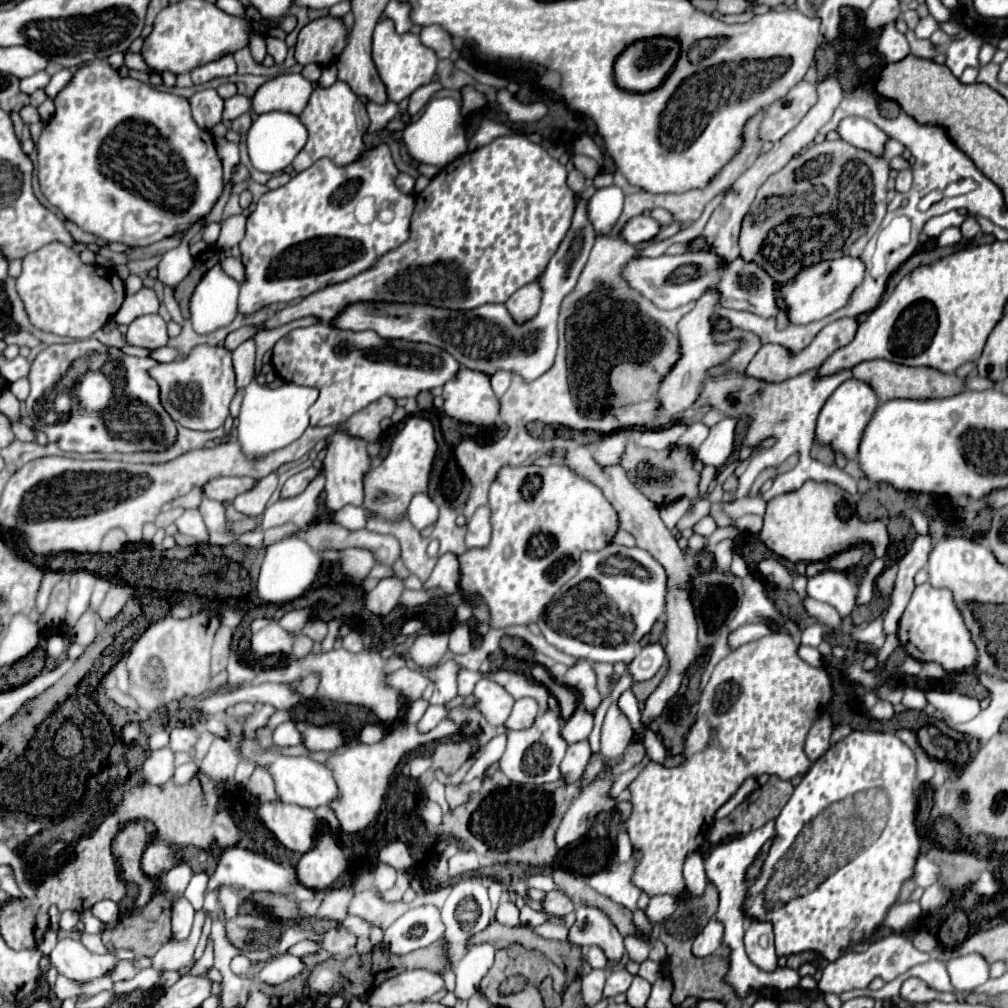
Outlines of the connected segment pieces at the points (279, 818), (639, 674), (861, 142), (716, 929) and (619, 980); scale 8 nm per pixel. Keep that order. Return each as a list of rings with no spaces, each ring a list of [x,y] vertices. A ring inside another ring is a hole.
[[[276,800],[260,804],[258,816],[262,824],[288,850],[302,854],[308,852],[308,848],[312,848],[312,836],[316,836],[316,824],[320,824],[320,820],[312,814],[312,810]]]
[[[660,642],[648,644],[640,650],[640,654],[632,660],[632,664],[628,664],[628,672],[632,674],[636,682],[650,680],[660,670],[664,660],[666,660],[666,654],[664,654],[662,644]]]
[[[856,116],[844,118],[844,120],[838,124],[836,132],[838,132],[838,136],[840,136],[844,142],[848,142],[848,144],[852,144],[852,146],[856,146],[856,148],[868,150],[868,152],[872,152],[874,156],[880,156],[886,140],[888,140],[888,136],[886,136],[880,128],[876,128],[870,120],[856,118]]]
[[[712,918],[694,940],[694,946],[692,946],[694,956],[714,954],[722,944],[722,936],[724,936],[724,928],[720,928],[720,924],[716,924],[716,918]]]
[[[626,968],[610,972],[610,974],[608,974],[608,978],[606,978],[604,996],[610,996],[610,998],[614,998],[616,994],[620,994],[620,992],[626,992],[626,990],[628,990],[628,986],[630,986],[630,982],[632,982],[632,978],[634,978],[634,976],[632,976],[632,974],[630,974]]]

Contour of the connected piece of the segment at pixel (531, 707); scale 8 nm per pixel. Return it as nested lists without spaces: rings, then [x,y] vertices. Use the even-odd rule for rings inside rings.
[[[520,698],[514,704],[514,710],[510,714],[510,718],[506,720],[506,728],[508,730],[526,730],[534,724],[538,716],[538,704],[534,698]]]

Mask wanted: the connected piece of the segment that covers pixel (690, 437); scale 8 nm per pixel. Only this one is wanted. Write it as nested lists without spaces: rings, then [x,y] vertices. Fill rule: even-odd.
[[[694,422],[694,424],[688,426],[686,432],[678,438],[676,446],[678,446],[678,448],[688,448],[688,450],[696,452],[696,450],[700,448],[700,444],[706,440],[706,436],[708,436],[708,428],[706,428],[704,424],[700,424],[700,422]]]

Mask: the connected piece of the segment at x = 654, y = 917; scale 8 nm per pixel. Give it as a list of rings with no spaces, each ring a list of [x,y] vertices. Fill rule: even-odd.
[[[654,896],[650,898],[647,908],[644,910],[652,924],[661,923],[676,910],[676,898],[674,896]]]

